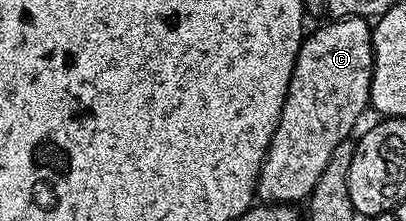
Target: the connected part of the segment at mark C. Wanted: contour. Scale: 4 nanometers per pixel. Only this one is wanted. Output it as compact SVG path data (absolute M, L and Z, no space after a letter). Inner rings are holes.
M338 18L329 20L313 35L302 41L295 68L291 72L291 80L287 88L287 96L283 104L283 112L279 116L279 124L273 133L269 150L265 153L265 162L259 172L257 181L257 198L265 204L298 204L308 199L315 188L323 168L327 168L327 160L331 160L331 152L339 148L350 137L349 134L357 126L361 113L370 109L369 89L373 79L373 36L371 26L364 18Z

